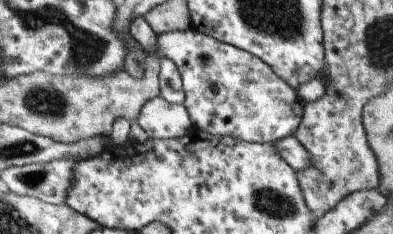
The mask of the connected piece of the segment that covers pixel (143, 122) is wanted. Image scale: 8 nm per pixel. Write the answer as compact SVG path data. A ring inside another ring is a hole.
M159 96L145 102L133 123L138 124L149 139L174 139L184 135L192 125L187 109L182 104L168 103Z

